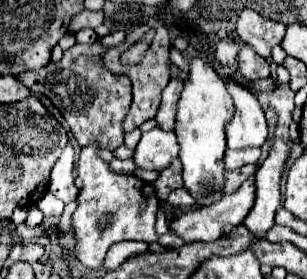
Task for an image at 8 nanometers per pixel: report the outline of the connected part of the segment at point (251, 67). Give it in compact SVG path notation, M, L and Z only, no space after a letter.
M242 45L240 49L238 69L248 81L258 81L270 75L270 65L266 63L266 59L258 57L258 53L254 53L254 49L250 49L248 45Z

